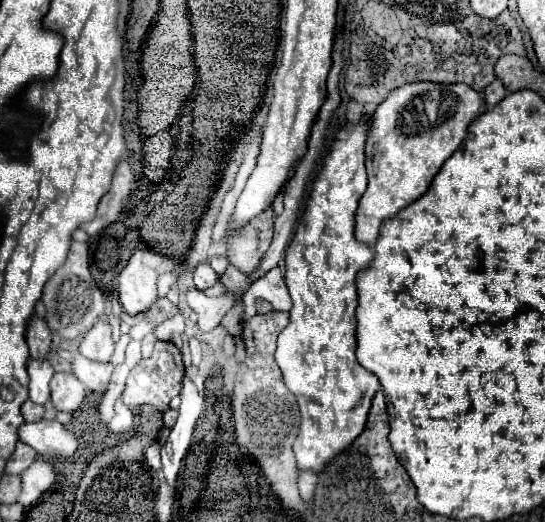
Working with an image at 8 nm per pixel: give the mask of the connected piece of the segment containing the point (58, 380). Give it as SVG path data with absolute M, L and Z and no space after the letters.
M57 372L51 378L51 402L57 410L77 410L85 398L83 384L69 372Z

